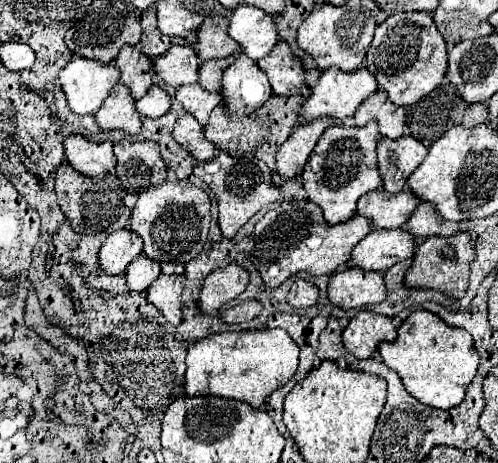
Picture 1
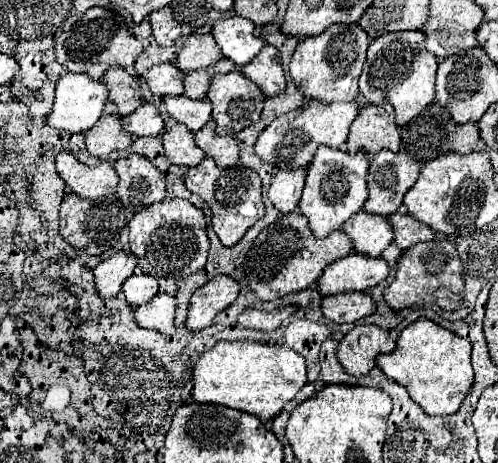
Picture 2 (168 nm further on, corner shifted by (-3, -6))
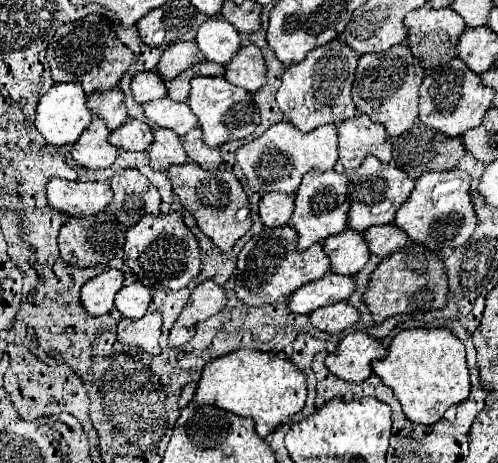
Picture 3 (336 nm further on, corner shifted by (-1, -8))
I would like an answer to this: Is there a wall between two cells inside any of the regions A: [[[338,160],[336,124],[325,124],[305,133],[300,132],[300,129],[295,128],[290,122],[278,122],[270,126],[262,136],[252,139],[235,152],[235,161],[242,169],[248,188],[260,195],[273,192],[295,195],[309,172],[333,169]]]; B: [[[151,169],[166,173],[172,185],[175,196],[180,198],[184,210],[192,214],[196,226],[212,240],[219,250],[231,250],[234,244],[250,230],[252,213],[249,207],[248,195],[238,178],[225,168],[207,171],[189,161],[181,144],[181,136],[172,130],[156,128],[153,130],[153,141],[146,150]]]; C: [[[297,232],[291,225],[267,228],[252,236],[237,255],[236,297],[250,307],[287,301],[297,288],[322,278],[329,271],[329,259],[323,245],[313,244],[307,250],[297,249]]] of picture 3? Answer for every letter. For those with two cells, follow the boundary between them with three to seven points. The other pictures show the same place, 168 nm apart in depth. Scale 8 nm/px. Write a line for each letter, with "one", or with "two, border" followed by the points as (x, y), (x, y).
A: one
B: two, border (189, 161), (181, 164), (172, 164), (165, 172)
C: one

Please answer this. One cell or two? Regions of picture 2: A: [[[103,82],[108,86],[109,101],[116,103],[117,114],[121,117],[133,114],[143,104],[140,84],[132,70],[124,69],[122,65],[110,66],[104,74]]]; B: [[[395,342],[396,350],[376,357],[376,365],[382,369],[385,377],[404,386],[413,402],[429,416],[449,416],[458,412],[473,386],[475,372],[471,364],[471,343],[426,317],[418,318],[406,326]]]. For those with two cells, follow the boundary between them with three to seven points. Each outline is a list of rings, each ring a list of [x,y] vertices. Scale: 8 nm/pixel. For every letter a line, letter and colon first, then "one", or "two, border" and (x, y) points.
A: one
B: one

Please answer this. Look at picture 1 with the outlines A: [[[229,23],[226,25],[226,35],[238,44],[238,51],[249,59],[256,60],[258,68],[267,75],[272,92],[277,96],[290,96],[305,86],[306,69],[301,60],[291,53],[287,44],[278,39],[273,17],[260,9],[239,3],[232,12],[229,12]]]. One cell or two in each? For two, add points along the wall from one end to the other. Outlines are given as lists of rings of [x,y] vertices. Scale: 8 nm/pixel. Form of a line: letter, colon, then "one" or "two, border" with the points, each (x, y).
A: two, border (278, 39), (268, 53), (256, 61)

